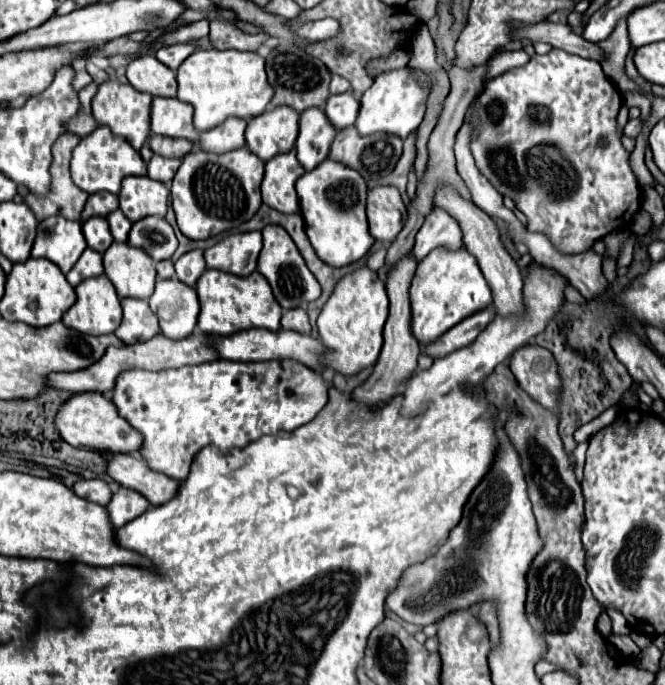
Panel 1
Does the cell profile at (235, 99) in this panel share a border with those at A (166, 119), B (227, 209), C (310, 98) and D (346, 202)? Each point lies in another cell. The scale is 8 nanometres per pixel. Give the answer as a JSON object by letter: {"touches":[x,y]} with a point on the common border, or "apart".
{"A":{"touches":[193,113]},"B":"apart","C":{"touches":[268,80]},"D":"apart"}

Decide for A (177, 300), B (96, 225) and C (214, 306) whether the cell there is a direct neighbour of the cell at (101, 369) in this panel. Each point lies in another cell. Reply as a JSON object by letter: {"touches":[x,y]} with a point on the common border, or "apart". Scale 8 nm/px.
{"A":{"touches":[174,338]},"B":"apart","C":{"touches":[202,333]}}

